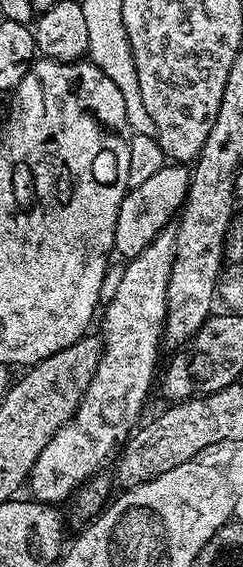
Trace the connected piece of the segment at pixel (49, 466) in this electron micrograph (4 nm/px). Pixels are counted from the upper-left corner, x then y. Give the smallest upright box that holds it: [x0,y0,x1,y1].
[28,227,175,506]

